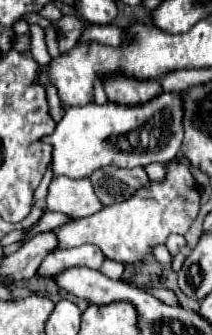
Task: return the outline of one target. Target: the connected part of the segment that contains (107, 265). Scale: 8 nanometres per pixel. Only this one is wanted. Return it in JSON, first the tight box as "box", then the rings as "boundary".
{"box":[99,260,123,280],"boundary":[[[105,260],[103,264],[101,264],[101,268],[99,268],[99,272],[101,274],[105,274],[107,278],[111,278],[111,280],[119,280],[121,278],[121,274],[123,274],[123,264],[115,264],[113,260]]]}

